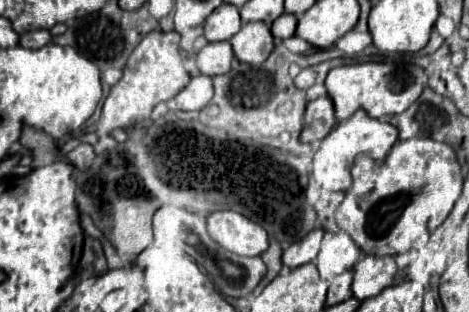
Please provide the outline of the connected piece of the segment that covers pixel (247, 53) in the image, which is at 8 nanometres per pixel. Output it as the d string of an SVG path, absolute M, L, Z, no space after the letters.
M247 22L241 30L229 40L233 46L233 54L239 62L259 66L267 60L273 50L273 36L267 24L263 22Z

